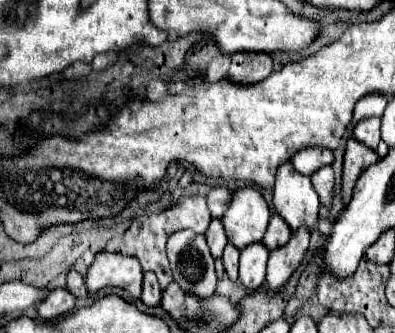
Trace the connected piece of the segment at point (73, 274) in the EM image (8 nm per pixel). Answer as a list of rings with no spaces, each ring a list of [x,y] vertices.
[[[71,269],[69,275],[67,275],[67,289],[69,289],[77,299],[85,299],[85,297],[87,297],[85,281],[83,281],[83,277],[81,277],[75,269]]]

